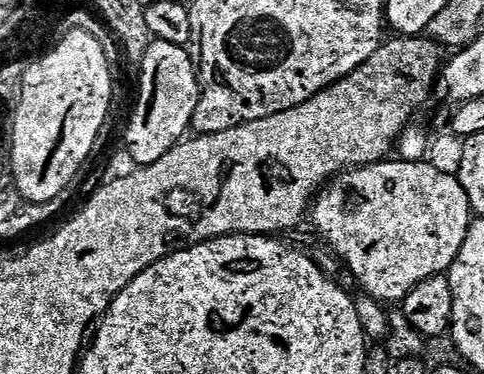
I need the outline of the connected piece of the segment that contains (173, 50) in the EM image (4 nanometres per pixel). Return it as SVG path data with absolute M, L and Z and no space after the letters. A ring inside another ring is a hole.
M154 39L139 61L141 89L125 132L125 144L134 165L154 164L190 131L199 95L199 72L194 57L192 60L185 51L180 44Z

